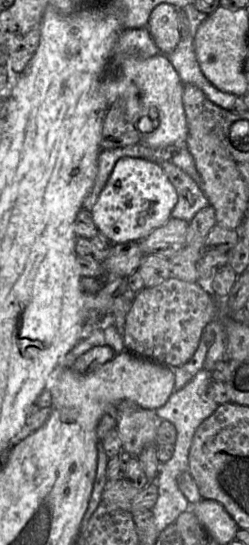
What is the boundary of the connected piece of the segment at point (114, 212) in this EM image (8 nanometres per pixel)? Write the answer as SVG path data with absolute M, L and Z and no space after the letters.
M121 158L116 162L91 215L98 232L112 244L139 242L171 218L177 201L176 190L160 164L141 158Z

